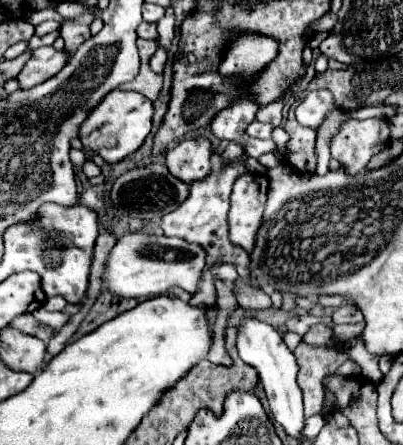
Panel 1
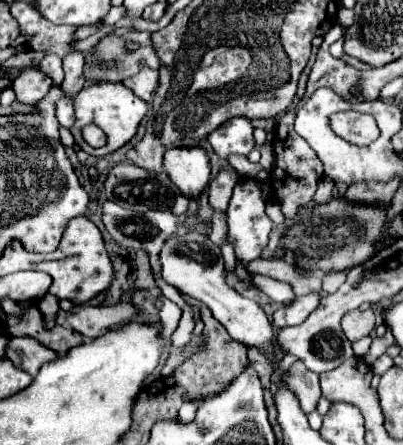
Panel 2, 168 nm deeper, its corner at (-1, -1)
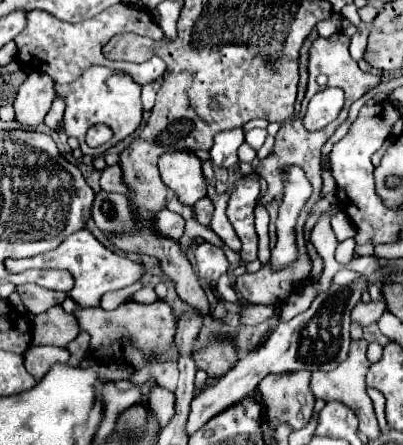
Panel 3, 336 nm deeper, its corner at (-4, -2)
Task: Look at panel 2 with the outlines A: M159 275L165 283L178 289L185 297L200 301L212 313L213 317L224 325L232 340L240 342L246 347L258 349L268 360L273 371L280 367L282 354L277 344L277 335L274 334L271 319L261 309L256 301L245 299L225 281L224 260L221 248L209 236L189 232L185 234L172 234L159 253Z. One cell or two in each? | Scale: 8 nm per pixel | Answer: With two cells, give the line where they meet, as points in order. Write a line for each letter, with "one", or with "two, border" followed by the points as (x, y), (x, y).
A: one

